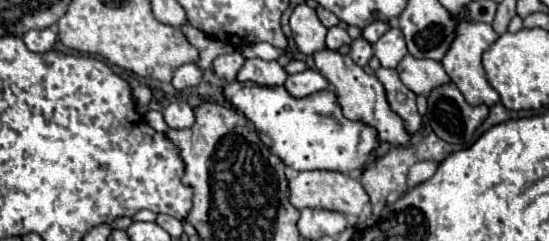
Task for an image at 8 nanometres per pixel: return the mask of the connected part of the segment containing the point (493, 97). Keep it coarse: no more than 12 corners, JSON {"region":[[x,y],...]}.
{"region":[[460,22],[442,66],[470,104],[500,100],[482,66],[498,34]]}

